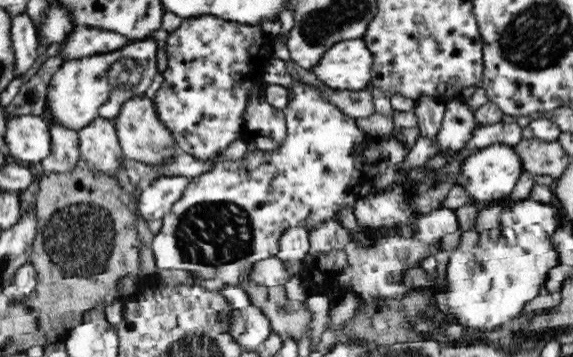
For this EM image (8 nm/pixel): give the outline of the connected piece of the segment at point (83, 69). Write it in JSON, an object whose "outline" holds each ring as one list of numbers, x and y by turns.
{"outline":[[145,38,112,52,65,60,50,79,46,97,48,117,77,132,97,117,113,121,127,100,145,94,152,84,153,77,159,72,157,50,157,40]]}

